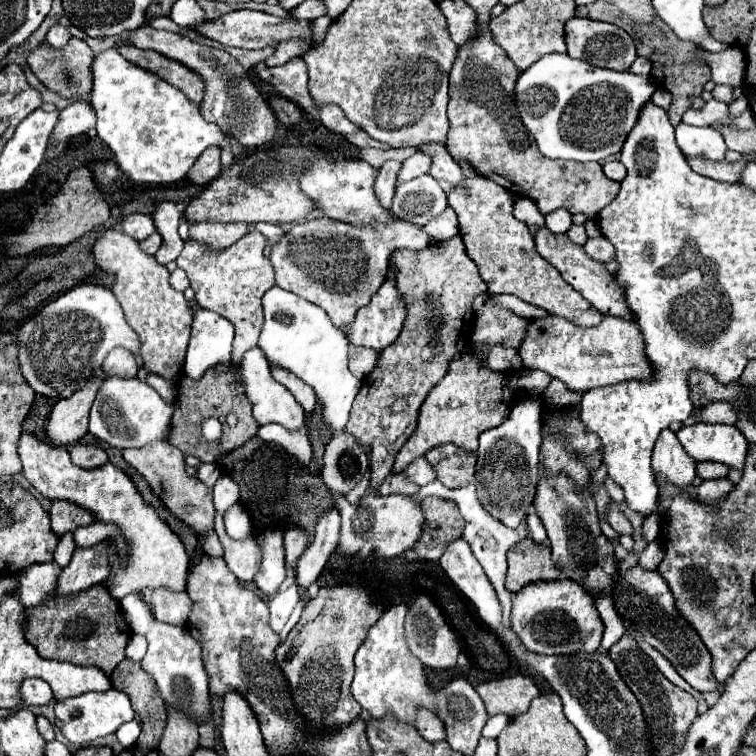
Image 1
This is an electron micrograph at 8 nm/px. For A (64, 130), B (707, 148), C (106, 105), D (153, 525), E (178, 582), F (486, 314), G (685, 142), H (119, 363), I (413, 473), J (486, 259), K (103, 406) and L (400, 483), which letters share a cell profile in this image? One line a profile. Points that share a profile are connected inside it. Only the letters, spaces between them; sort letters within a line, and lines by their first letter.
A
B G
C
D E
F
H
I
J
K
L

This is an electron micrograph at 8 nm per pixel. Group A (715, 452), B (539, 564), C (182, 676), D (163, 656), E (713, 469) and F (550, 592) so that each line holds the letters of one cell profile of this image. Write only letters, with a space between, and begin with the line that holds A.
A
B
C D
E
F

